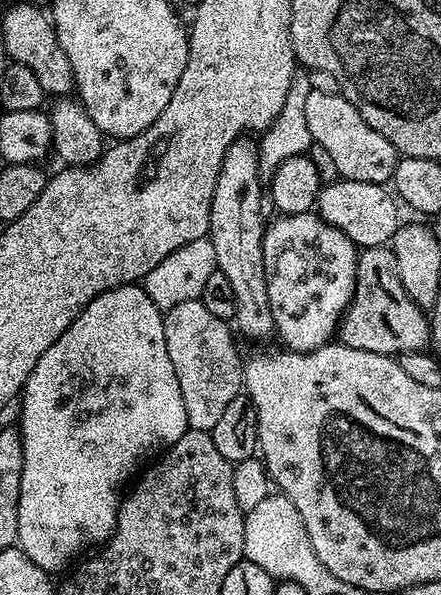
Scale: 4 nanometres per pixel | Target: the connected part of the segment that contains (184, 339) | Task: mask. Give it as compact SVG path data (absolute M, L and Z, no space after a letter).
M201 300L176 304L165 311L162 323L168 357L172 360L172 368L176 368L176 380L180 380L180 396L184 396L188 427L208 432L216 428L228 404L239 398L244 390L244 358L238 355L238 346L234 343L235 331L228 325L227 319L212 316Z

